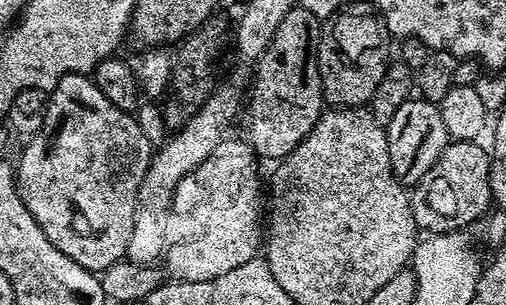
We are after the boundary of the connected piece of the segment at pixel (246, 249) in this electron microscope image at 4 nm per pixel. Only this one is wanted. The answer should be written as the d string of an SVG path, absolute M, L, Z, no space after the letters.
M226 138L193 173L178 182L171 201L173 237L164 257L170 281L216 279L258 255L263 242L261 210L265 208L258 164L250 143Z

